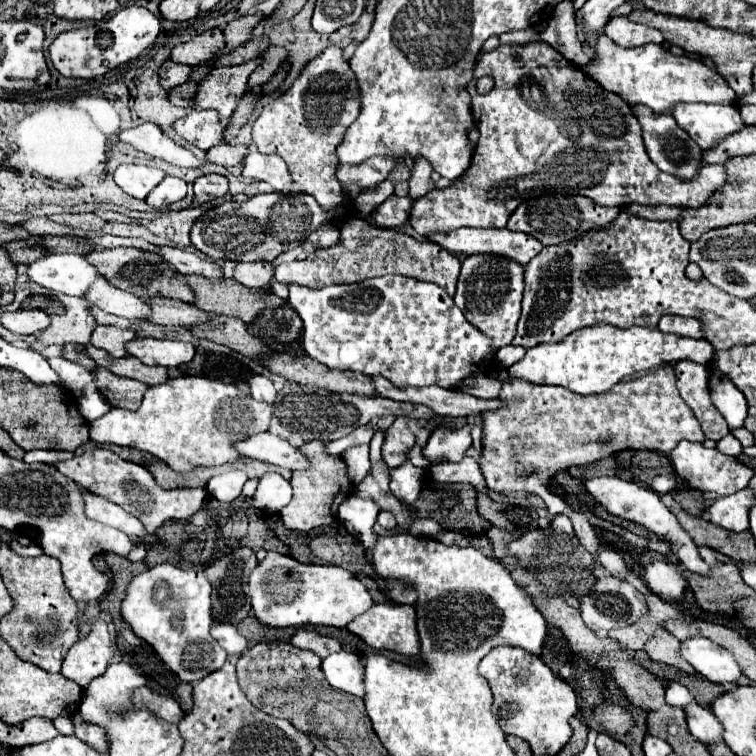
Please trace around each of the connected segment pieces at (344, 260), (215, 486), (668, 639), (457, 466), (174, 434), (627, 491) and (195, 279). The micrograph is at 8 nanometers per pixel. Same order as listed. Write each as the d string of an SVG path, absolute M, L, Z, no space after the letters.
M351 218L341 228L339 242L327 250L313 252L303 262L283 262L277 268L277 280L283 284L297 282L305 288L321 288L331 284L355 284L373 276L383 274L403 274L417 280L433 282L447 290L447 294L455 296L455 286L459 278L459 260L449 252L437 246L435 242L419 242L407 234L399 234L395 230L377 228L363 218Z
M231 468L223 474L213 476L207 484L207 490L211 496L215 496L221 502L233 502L235 498L239 498L245 482L247 482L247 474L239 468Z
M657 628L655 634L645 642L643 650L649 654L651 660L671 664L687 674L695 674L693 666L687 664L679 654L679 640L673 634L669 634L665 628Z
M465 456L459 462L437 462L429 466L431 478L439 484L447 482L469 482L475 488L485 488L485 480L479 468L479 462L475 458Z
M179 376L151 386L143 396L141 408L135 412L111 408L89 424L89 434L93 442L137 448L153 454L175 472L189 472L197 466L237 462L241 454L235 450L235 444L253 434L267 432L271 414L267 402L241 394L233 384L203 376Z
M601 476L601 478L591 478L585 482L585 488L587 492L601 504L605 506L611 514L619 516L619 518L625 518L625 520L631 520L643 528L647 528L649 532L655 532L659 538L667 540L671 544L671 550L675 552L675 556L679 558L679 562L683 562L683 566L695 574L703 574L707 576L709 574L709 566L699 558L699 552L697 552L697 544L691 540L691 536L681 528L677 516L661 502L659 494L641 486L641 484L635 484L635 482L627 482L627 480L621 480L617 476Z
M187 276L187 284L191 286L193 294L195 294L195 306L205 310L205 312L213 312L213 314L223 314L223 316L237 316L243 322L251 322L261 310L265 308L279 308L285 304L285 300L277 298L275 294L267 292L267 290L251 290L239 282L235 282L233 278L221 278L221 280L209 280L203 276Z

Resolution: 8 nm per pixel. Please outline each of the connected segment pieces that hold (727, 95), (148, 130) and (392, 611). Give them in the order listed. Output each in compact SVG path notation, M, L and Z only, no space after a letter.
M601 36L595 44L595 58L587 68L587 76L599 82L605 90L619 94L629 104L645 104L653 112L669 112L679 102L733 104L735 92L719 74L703 62L689 56L675 56L663 44L645 44L635 48L619 48L611 38Z
M141 124L137 128L131 128L131 130L123 130L119 134L119 140L121 142L127 142L131 144L135 150L139 152L145 152L149 156L155 156L155 158L161 158L165 162L177 162L177 156L187 156L187 162L189 164L195 164L199 166L201 162L193 156L193 152L185 150L183 146L179 146L177 142L169 140L155 124Z
M373 604L365 614L357 616L353 622L347 624L347 630L359 636L367 646L375 650L391 650L403 656L419 656L419 632L417 632L417 616L413 606L399 606L399 604Z

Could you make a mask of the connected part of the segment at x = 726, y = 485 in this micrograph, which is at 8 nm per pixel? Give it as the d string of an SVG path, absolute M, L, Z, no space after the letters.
M687 440L679 442L671 450L669 458L671 458L675 472L681 478L685 478L691 488L701 490L701 492L715 492L719 496L727 496L727 494L735 494L739 490L745 490L747 482L751 482L751 474L755 474L751 468L741 464L737 458L725 456L717 448L709 450L703 444L695 444L695 442L687 442Z

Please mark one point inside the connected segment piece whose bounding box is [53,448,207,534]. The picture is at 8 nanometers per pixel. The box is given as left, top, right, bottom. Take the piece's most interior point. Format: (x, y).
(103, 472)

